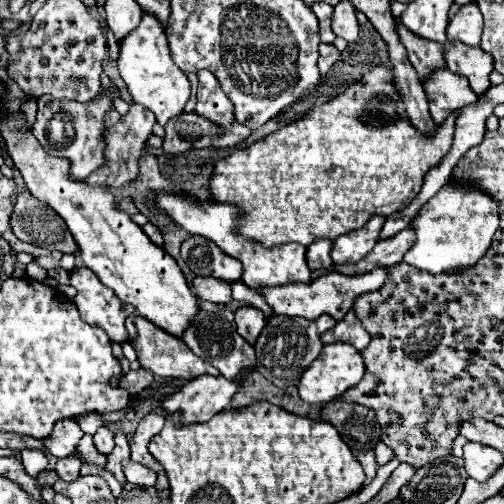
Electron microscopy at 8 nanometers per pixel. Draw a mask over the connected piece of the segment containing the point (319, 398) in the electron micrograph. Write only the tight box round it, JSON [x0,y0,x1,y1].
[299,342,365,404]

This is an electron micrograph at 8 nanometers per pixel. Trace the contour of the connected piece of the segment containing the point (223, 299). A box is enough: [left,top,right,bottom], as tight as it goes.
[193,276,231,304]

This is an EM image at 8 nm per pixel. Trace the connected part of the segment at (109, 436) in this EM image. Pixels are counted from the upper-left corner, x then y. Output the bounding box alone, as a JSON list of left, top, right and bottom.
[93,428,115,454]

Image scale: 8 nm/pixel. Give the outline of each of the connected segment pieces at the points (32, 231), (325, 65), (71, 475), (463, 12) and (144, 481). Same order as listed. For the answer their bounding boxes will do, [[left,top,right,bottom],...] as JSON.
[[13,194,79,254],[319,44,339,74],[55,456,81,482],[447,4,483,46],[121,458,157,488]]

